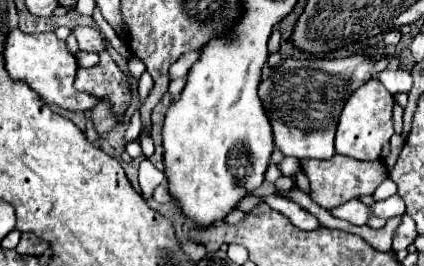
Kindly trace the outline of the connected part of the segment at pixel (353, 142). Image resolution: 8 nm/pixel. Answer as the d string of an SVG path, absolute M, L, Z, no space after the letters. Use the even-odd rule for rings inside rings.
M371 78L367 84L357 88L343 106L335 134L335 152L357 160L381 158L383 144L389 142L389 138L393 136L393 120L391 120L393 106L395 106L393 96L387 92L387 88L383 88L383 84L379 84L379 80Z

